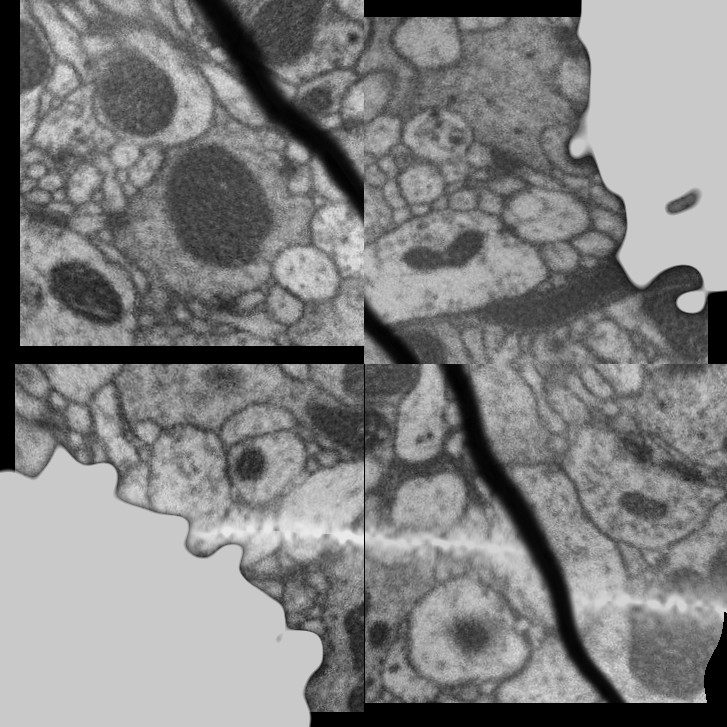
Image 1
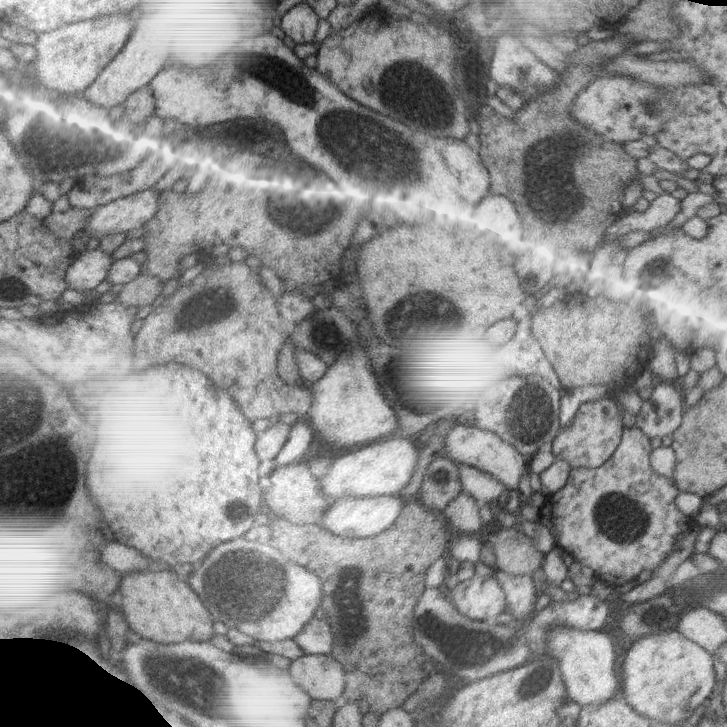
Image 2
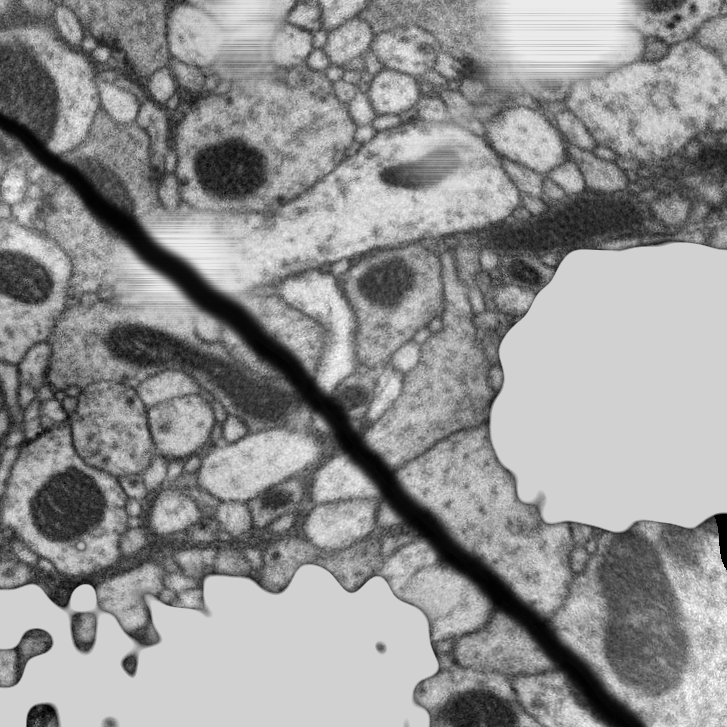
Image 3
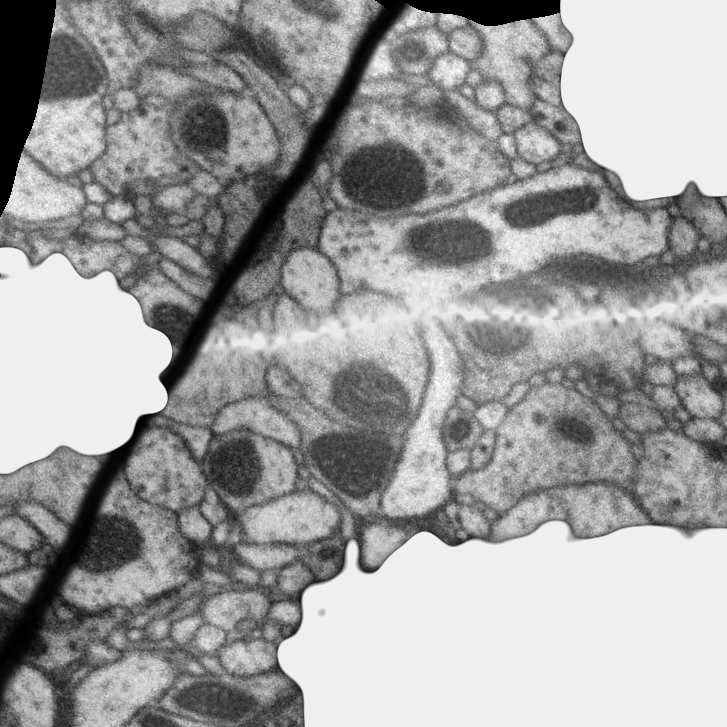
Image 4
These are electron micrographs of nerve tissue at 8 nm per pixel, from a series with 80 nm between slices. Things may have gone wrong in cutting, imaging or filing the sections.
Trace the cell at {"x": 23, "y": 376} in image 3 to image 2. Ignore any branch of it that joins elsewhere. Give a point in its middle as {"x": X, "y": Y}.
{"x": 662, "y": 414}

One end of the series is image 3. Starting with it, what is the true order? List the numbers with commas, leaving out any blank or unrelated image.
3, 1, 4, 2

